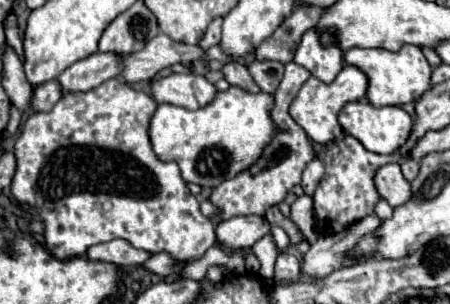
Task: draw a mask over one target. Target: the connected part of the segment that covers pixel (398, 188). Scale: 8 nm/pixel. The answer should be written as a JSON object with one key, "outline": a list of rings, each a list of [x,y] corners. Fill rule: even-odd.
{"outline":[[[390,162],[380,166],[374,172],[374,184],[378,194],[390,204],[390,206],[400,206],[412,198],[410,182],[402,176],[400,164]]]}

